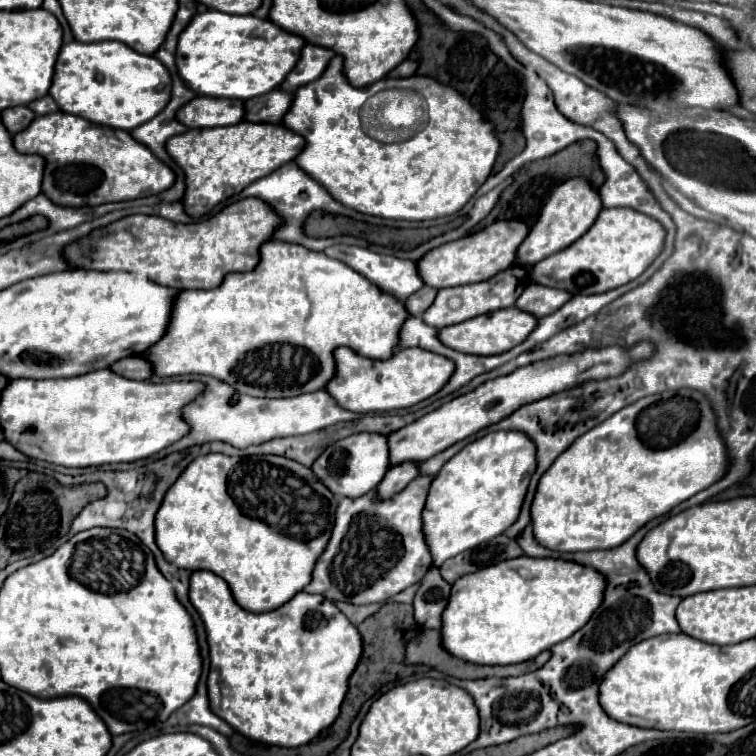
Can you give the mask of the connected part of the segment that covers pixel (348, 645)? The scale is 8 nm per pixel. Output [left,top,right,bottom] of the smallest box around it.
[190,570,362,748]

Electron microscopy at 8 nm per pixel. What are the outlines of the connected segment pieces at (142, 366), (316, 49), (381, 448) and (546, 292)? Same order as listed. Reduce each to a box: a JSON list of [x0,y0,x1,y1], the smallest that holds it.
[[112,356,154,380],[282,44,334,92],[312,432,390,498],[516,284,572,318]]

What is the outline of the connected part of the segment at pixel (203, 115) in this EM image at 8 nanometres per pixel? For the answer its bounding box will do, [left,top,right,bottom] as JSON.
[176,96,244,128]

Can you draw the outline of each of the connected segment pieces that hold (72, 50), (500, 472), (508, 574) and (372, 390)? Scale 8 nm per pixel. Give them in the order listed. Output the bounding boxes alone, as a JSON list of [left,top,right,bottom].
[[50,42,172,130],[422,430,538,566],[442,558,606,664],[326,348,456,414]]

